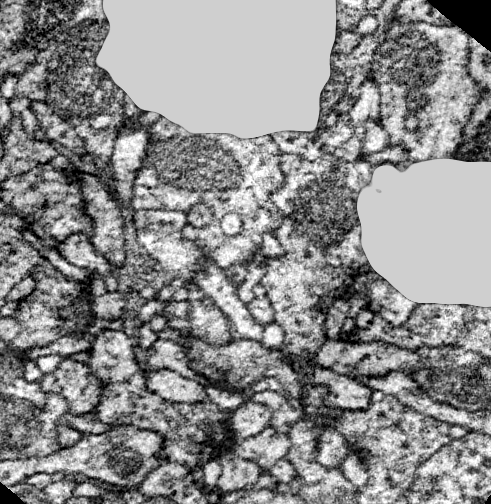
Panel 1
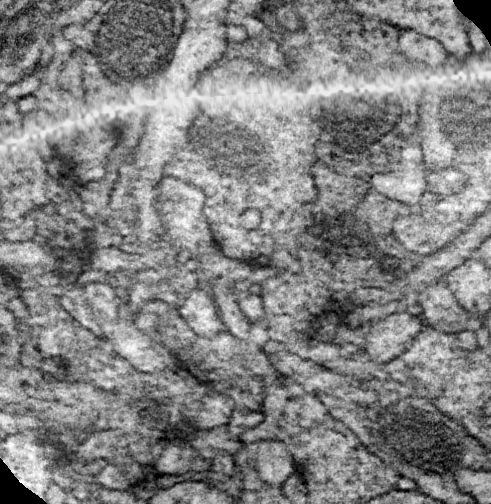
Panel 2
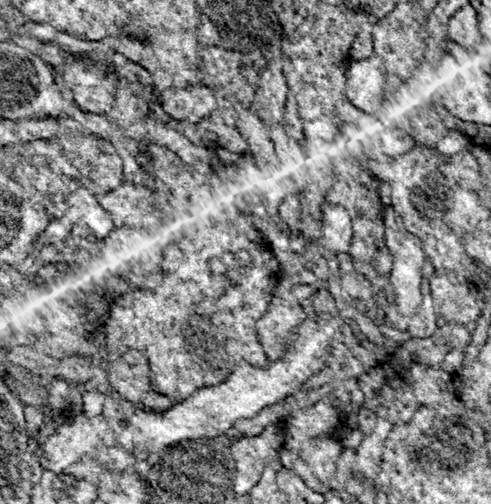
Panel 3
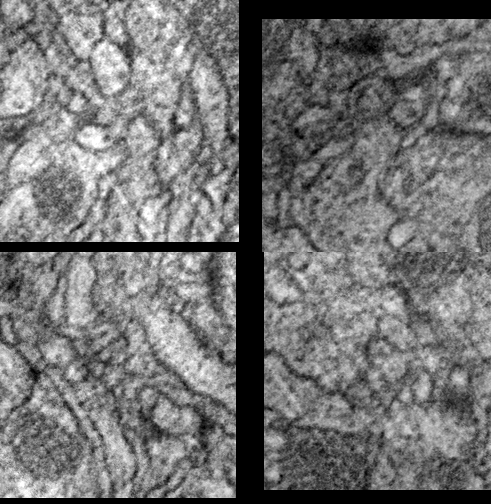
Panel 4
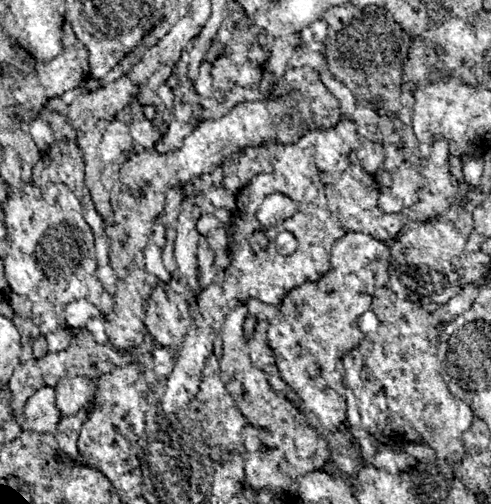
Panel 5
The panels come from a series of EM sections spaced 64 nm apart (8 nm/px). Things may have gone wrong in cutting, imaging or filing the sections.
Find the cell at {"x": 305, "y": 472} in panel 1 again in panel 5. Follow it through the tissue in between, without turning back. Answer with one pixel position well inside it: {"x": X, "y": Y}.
{"x": 41, "y": 415}

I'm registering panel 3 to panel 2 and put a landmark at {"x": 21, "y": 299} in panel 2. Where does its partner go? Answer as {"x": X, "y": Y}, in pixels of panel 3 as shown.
{"x": 462, "y": 361}

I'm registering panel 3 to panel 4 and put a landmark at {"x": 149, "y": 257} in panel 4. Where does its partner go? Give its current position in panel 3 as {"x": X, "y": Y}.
{"x": 337, "y": 259}

